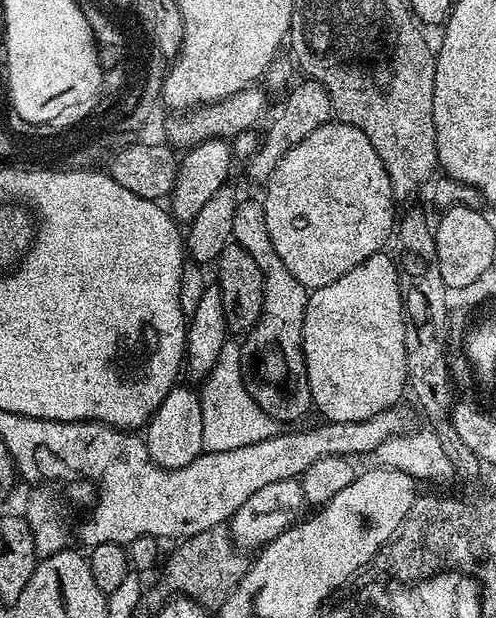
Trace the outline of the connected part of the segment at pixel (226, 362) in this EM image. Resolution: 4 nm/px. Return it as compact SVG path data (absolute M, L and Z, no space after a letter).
M228 338L221 347L220 356L209 374L201 381L199 399L202 401L201 444L205 452L223 452L231 448L252 445L275 435L276 422L264 414L257 402L250 396L244 379L241 343Z

